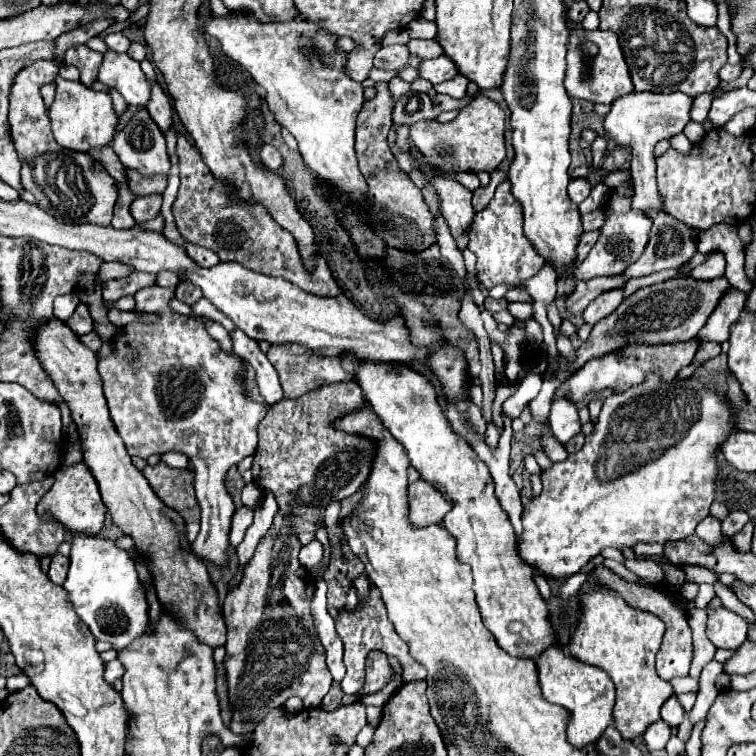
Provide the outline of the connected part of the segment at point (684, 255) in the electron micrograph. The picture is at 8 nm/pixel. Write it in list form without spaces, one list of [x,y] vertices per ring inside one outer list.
[[[653,208],[643,210],[643,214],[653,220],[653,226],[651,226],[651,232],[649,232],[647,252],[643,252],[641,260],[637,260],[635,264],[631,264],[625,270],[625,272],[629,272],[629,276],[637,278],[637,276],[647,276],[647,274],[653,274],[653,272],[659,272],[659,270],[677,268],[677,266],[681,266],[681,264],[685,264],[687,260],[693,258],[693,254],[697,252],[697,244],[695,244],[695,238],[693,238],[693,230],[685,222],[677,222],[677,220],[669,222],[669,214],[665,214],[661,210],[653,210]]]

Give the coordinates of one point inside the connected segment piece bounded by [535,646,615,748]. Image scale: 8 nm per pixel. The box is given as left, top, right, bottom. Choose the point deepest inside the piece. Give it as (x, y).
(588, 693)

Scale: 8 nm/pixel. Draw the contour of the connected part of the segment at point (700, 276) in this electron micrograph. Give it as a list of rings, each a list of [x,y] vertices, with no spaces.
[[[713,250],[707,260],[691,270],[691,278],[695,280],[713,280],[725,272],[725,256],[721,250]]]

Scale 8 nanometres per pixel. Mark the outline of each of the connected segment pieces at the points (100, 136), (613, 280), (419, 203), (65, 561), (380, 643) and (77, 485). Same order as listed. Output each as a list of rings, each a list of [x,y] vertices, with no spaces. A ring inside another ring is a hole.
[[[55,78],[55,102],[49,108],[49,120],[55,140],[69,150],[87,152],[97,146],[105,146],[113,140],[117,128],[117,116],[111,106],[111,96],[105,92],[95,92],[81,82],[71,82]]]
[[[603,276],[603,278],[593,278],[593,280],[577,280],[575,292],[567,296],[567,310],[571,314],[581,314],[583,308],[595,300],[595,296],[615,290],[615,288],[623,288],[627,280],[629,280],[627,276]]]
[[[387,82],[377,84],[377,96],[367,100],[357,116],[357,158],[361,164],[361,174],[369,184],[367,198],[371,202],[371,216],[375,220],[375,230],[385,238],[391,248],[403,252],[421,252],[437,242],[435,216],[425,204],[423,192],[399,170],[387,146],[387,134],[391,130],[393,98],[389,94]]]
[[[57,554],[53,560],[51,560],[51,568],[49,568],[49,580],[53,584],[63,584],[65,582],[65,576],[67,576],[67,570],[69,570],[69,558],[67,556],[61,556]]]
[[[371,586],[369,590],[369,596],[367,598],[361,598],[355,606],[353,612],[349,612],[347,608],[339,608],[339,616],[335,620],[335,628],[337,628],[337,634],[339,638],[343,640],[343,664],[347,668],[347,674],[345,678],[341,680],[341,688],[346,694],[355,694],[359,692],[359,688],[362,688],[365,680],[365,658],[371,650],[381,650],[385,652],[387,656],[395,656],[399,660],[402,668],[402,679],[404,682],[419,682],[419,680],[425,680],[427,676],[427,670],[423,664],[419,664],[417,660],[411,658],[409,654],[409,648],[407,644],[399,638],[399,634],[395,632],[393,624],[389,622],[387,618],[387,612],[385,612],[385,604],[381,600],[381,592],[377,586]]]
[[[81,462],[75,466],[61,466],[55,472],[55,482],[51,490],[39,500],[37,504],[37,514],[51,514],[55,520],[59,520],[69,532],[81,534],[81,536],[97,536],[99,530],[103,528],[103,518],[105,518],[105,504],[99,494],[99,486],[89,472],[89,468]]]

